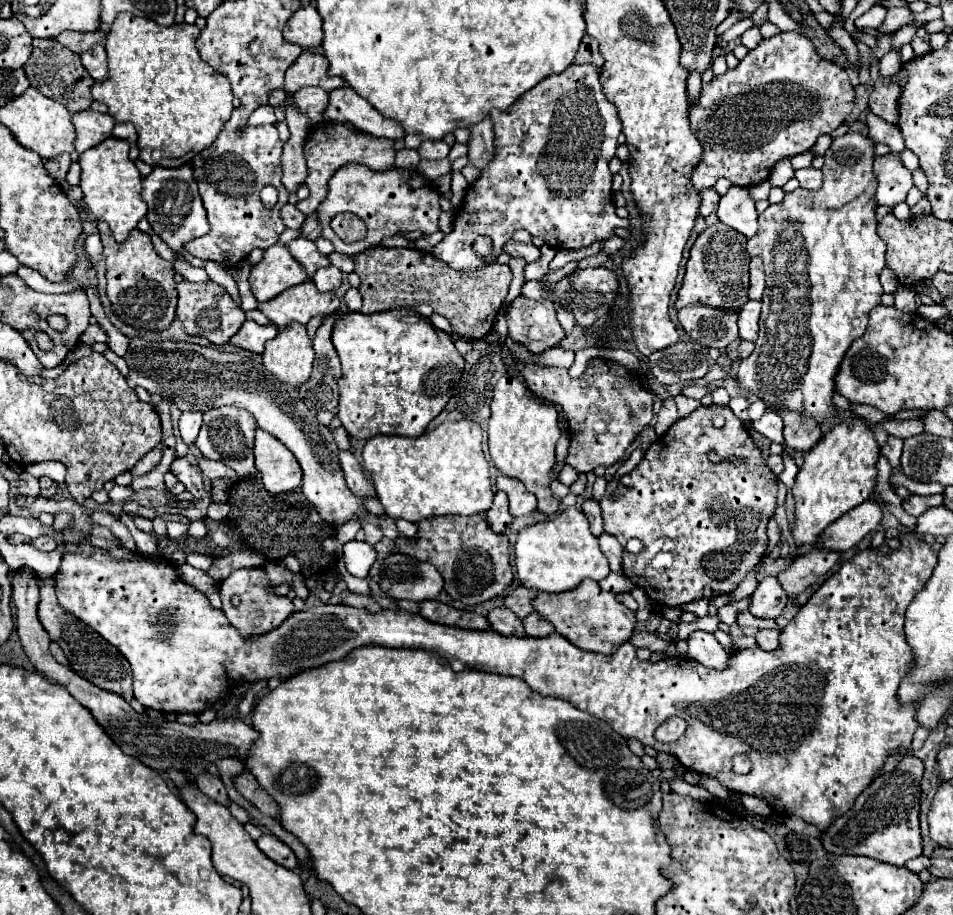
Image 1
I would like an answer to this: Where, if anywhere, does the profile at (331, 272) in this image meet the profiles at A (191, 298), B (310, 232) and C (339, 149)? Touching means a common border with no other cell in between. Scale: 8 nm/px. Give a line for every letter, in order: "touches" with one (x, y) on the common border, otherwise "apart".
A: apart
B: apart
C: apart

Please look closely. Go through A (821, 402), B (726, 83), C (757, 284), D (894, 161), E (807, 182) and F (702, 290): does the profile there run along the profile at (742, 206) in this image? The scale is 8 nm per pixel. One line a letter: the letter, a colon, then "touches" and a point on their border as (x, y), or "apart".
A: touches (757, 228)
B: touches (740, 186)
C: apart
D: apart
E: apart
F: touches (733, 229)

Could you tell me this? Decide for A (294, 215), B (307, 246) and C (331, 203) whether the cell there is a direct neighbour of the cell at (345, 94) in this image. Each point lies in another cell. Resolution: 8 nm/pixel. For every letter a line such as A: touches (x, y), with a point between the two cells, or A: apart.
A: apart
B: apart
C: apart

